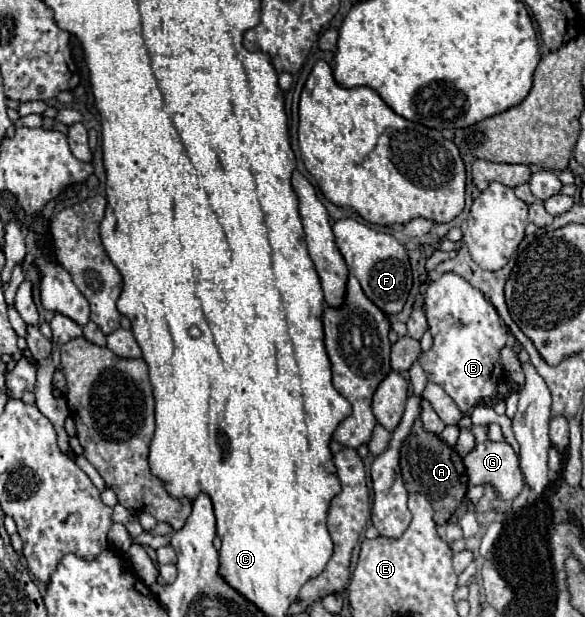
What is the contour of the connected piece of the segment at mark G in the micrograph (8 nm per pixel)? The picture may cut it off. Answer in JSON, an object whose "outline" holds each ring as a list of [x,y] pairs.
{"outline":[[[479,425],[473,429],[475,433],[475,449],[463,457],[463,463],[467,467],[467,475],[469,475],[469,483],[477,485],[477,483],[491,483],[501,499],[515,499],[525,481],[523,481],[523,473],[519,467],[519,459],[513,451],[513,447],[507,441],[489,441],[487,437],[487,425]]]}

